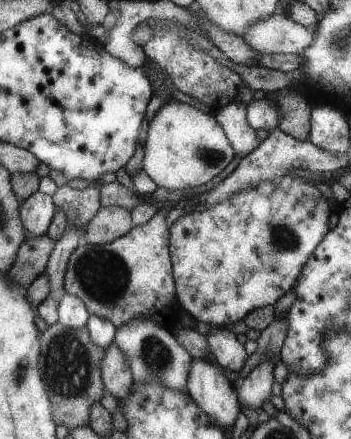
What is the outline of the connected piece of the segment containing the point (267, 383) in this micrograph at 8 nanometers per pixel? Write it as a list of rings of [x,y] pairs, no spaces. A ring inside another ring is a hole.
[[[263,360],[252,370],[246,370],[242,385],[236,388],[239,402],[250,410],[262,409],[264,403],[270,400],[274,385],[273,370],[276,363],[273,360]]]

